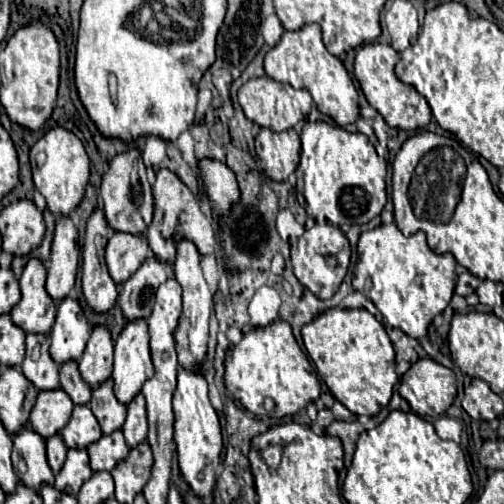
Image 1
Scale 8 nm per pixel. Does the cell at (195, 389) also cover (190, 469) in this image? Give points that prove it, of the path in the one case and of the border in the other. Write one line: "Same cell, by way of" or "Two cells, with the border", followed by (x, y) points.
Same cell, by way of (185, 428)

